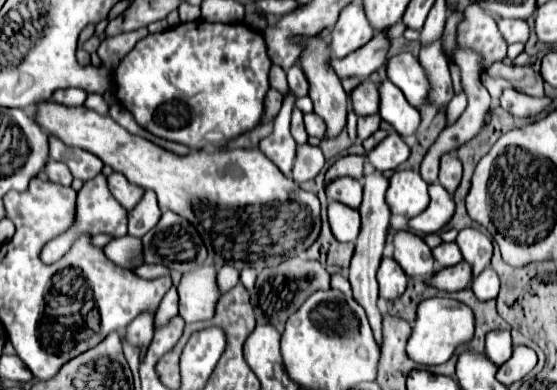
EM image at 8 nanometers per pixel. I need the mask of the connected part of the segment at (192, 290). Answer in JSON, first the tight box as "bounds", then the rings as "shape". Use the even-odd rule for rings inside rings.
{"bounds":[178,266,220,324],"shape":[[[200,266],[192,274],[184,274],[178,284],[180,294],[180,316],[186,324],[208,320],[214,314],[220,292],[216,288],[216,268]]]}

